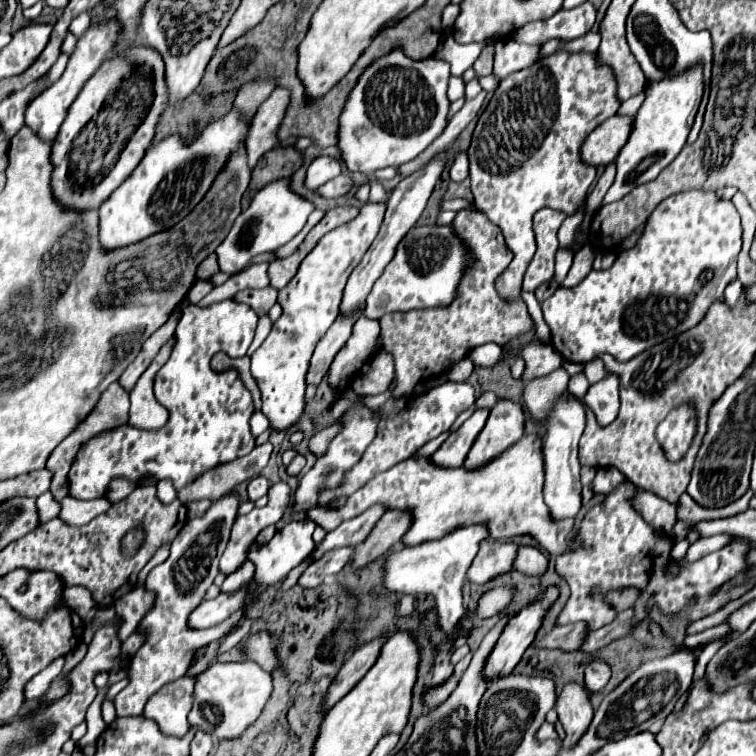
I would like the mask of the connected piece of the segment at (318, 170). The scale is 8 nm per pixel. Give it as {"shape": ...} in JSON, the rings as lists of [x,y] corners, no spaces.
{"shape":[[[317,157],[309,169],[307,169],[307,179],[305,179],[305,187],[309,189],[319,189],[319,185],[327,183],[329,179],[337,177],[341,173],[341,163],[333,157]]]}

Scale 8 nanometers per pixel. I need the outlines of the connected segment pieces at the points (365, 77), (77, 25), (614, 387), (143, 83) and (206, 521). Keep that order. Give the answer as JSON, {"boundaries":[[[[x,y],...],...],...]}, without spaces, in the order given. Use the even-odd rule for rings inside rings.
{"boundaries":[[[[401,49],[375,61],[359,77],[339,121],[339,149],[349,171],[365,175],[413,161],[447,125],[449,63],[437,57],[413,61]]],[[[81,13],[81,15],[77,15],[75,19],[73,19],[73,23],[71,23],[71,31],[75,33],[75,37],[81,37],[85,31],[87,31],[87,27],[89,27],[89,13]]],[[[607,375],[603,381],[591,385],[583,403],[593,411],[601,427],[609,425],[619,411],[619,379],[615,375]]],[[[133,43],[119,57],[105,61],[99,71],[87,81],[77,101],[71,105],[67,119],[53,143],[53,193],[57,201],[69,209],[99,207],[143,159],[147,147],[151,145],[151,139],[155,137],[155,127],[167,107],[167,97],[169,93],[165,85],[165,63],[155,49]]],[[[227,493],[225,497],[213,501],[211,507],[201,517],[195,517],[185,523],[185,527],[179,531],[179,535],[171,543],[169,559],[149,571],[147,589],[157,593],[157,603],[139,625],[141,629],[147,631],[147,641],[131,657],[129,683],[113,700],[117,717],[141,715],[147,699],[155,691],[159,691],[165,683],[171,683],[187,673],[195,653],[201,647],[225,637],[231,631],[231,629],[193,631],[187,627],[187,617],[201,603],[205,591],[213,583],[213,577],[217,577],[219,573],[217,565],[229,541],[229,533],[235,523],[237,509],[239,509],[237,493]]]]}

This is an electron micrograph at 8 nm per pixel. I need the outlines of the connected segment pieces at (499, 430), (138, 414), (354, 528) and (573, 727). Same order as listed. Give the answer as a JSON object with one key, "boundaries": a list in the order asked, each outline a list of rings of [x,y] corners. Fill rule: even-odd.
{"boundaries":[[[[501,399],[493,409],[487,419],[487,425],[479,433],[477,441],[473,443],[465,467],[467,469],[477,469],[497,455],[501,455],[505,449],[509,449],[515,441],[523,437],[525,429],[525,411],[523,405],[517,401]]],[[[171,337],[165,347],[157,353],[155,361],[147,367],[147,371],[139,377],[133,393],[131,393],[131,413],[129,413],[129,425],[135,429],[161,429],[167,423],[167,411],[163,405],[157,403],[153,395],[153,377],[163,367],[163,363],[169,359],[173,351],[175,339]]],[[[371,505],[365,513],[361,513],[359,517],[353,517],[345,523],[341,523],[335,531],[329,531],[325,541],[317,547],[315,555],[313,555],[313,561],[319,559],[325,551],[329,549],[335,549],[335,547],[355,547],[359,545],[361,541],[365,541],[365,537],[369,537],[375,521],[381,519],[381,515],[385,513],[385,505]]],[[[567,683],[557,697],[555,711],[565,729],[563,747],[573,747],[583,737],[593,719],[589,691],[577,683]]]]}

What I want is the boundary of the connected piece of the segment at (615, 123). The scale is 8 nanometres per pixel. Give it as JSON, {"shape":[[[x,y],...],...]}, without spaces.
{"shape":[[[615,115],[591,131],[589,141],[583,143],[581,157],[583,161],[595,167],[613,163],[625,139],[629,139],[629,129],[633,129],[633,117]]]}

